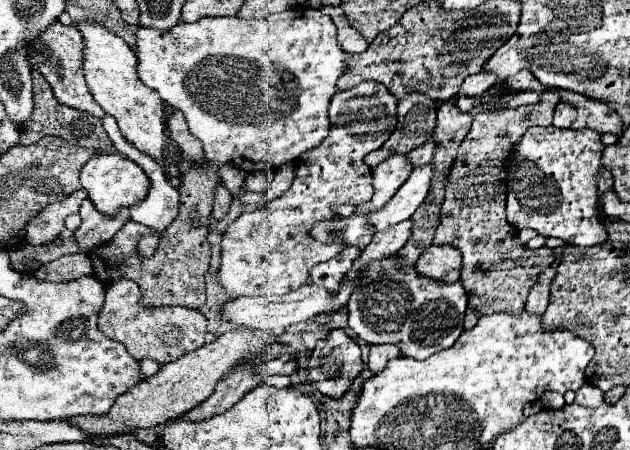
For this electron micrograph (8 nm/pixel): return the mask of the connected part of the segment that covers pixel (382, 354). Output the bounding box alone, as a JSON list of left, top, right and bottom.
[369,345,399,375]

